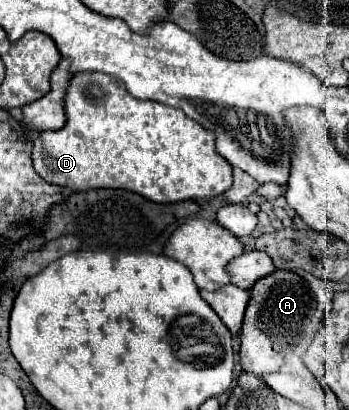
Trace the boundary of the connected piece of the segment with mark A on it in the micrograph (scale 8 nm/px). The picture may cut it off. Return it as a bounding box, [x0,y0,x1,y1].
[241,270,317,376]

